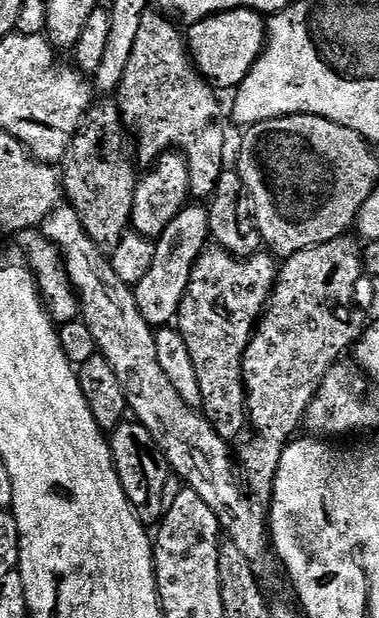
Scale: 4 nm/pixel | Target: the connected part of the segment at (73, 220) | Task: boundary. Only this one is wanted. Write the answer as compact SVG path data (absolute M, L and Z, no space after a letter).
M68 204L61 205L44 221L54 224L54 220L58 220L58 228L54 228L51 241L58 246L70 281L79 293L81 319L90 329L92 338L96 339L99 355L112 366L119 379L127 409L160 446L171 471L200 495L216 514L219 529L225 537L239 547L251 564L261 566L270 555L268 526L263 515L261 518L255 512L240 490L229 441L221 438L197 409L188 407L168 376L163 374L157 357L155 331L142 316L133 287L116 274L105 251L88 237L74 208Z

